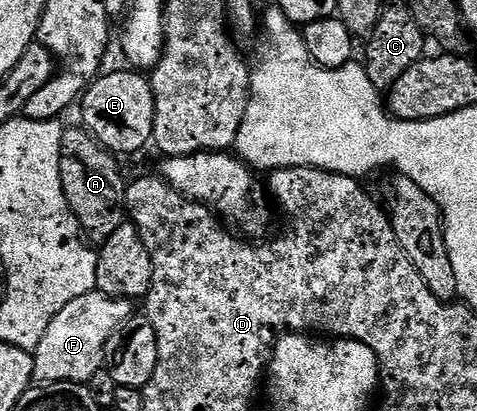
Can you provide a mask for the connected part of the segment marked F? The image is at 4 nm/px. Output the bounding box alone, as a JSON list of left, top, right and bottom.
[33,291,132,385]

